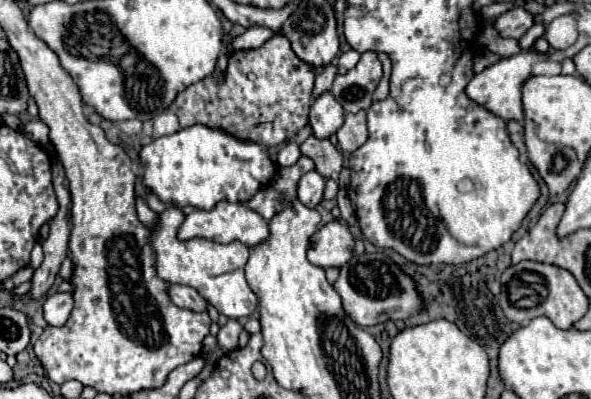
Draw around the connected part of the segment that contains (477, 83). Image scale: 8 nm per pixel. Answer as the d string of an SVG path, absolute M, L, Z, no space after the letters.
M522 50L516 56L510 58L502 58L498 62L494 62L492 66L484 68L480 74L474 74L472 80L466 86L466 94L472 102L484 106L486 110L490 110L492 114L496 114L502 120L524 120L524 112L522 112L522 100L520 100L520 86L526 78L530 78L532 74L532 66L540 60L546 60L546 54L538 54L532 50Z

